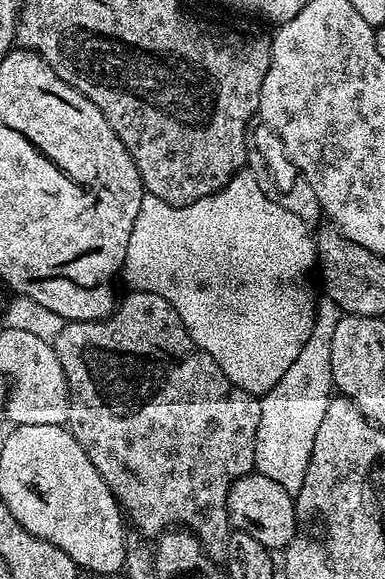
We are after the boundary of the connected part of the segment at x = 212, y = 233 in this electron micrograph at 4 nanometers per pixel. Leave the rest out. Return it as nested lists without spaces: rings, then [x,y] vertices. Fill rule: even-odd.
[[[247,168],[239,170],[217,194],[200,198],[197,202],[190,203],[189,206],[171,206],[158,200],[158,196],[145,193],[142,208],[138,208],[138,216],[132,221],[130,244],[126,248],[122,267],[122,278],[124,274],[125,280],[129,282],[127,285],[131,289],[154,292],[158,296],[162,296],[162,300],[169,302],[174,308],[174,312],[178,312],[186,332],[198,344],[198,348],[205,350],[214,359],[218,368],[222,368],[222,372],[233,384],[257,396],[268,394],[270,388],[274,388],[274,384],[278,384],[278,380],[282,380],[282,376],[286,376],[286,368],[290,368],[290,364],[294,364],[294,360],[298,360],[298,352],[302,352],[302,346],[306,344],[311,329],[314,328],[318,299],[316,294],[312,295],[313,279],[312,282],[308,279],[308,273],[311,275],[316,265],[316,240],[309,223],[294,216],[294,212],[286,212],[283,201],[276,199],[275,202],[274,199],[267,198],[264,194],[267,194],[265,187],[260,185],[254,172]]]

